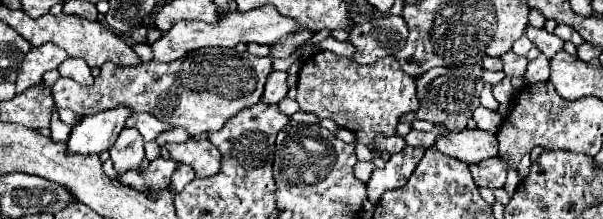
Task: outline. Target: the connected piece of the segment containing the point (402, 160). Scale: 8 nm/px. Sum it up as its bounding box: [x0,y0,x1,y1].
[366,147,426,203]

